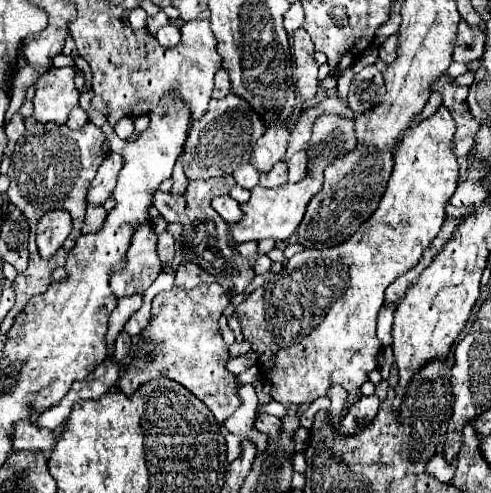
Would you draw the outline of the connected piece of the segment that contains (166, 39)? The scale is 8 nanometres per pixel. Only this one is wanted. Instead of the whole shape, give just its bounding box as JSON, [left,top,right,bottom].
[156,27,180,47]

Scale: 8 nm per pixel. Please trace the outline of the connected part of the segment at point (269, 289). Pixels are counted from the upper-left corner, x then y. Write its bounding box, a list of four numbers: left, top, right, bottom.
[236,107,460,411]

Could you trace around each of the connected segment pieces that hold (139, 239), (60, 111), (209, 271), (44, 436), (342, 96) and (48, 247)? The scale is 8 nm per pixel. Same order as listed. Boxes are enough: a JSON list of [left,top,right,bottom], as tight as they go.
[[110,223,162,297],[32,67,80,125],[154,177,254,297],[14,425,56,451],[336,69,352,101],[36,211,72,257]]

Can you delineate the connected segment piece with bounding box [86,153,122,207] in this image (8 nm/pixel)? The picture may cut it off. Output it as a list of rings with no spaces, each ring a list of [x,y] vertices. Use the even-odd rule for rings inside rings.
[[[110,153],[106,157],[106,163],[100,165],[94,181],[90,183],[86,191],[86,205],[104,205],[106,199],[112,195],[118,171],[122,169],[122,155]]]

